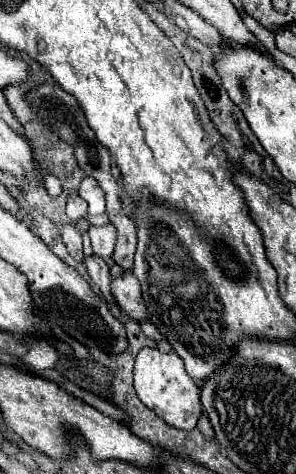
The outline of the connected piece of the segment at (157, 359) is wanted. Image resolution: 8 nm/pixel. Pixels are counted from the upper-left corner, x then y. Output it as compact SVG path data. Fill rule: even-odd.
M143 348L135 358L133 374L135 374L137 396L159 418L163 418L169 426L175 426L181 430L193 430L197 426L197 420L203 414L203 406L199 400L201 390L185 374L183 362L175 352L161 352L159 348Z

